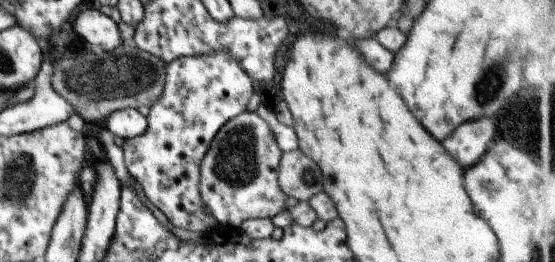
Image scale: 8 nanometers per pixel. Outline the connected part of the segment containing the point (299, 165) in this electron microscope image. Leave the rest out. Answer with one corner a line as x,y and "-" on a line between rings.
297,149
281,155
277,182
286,197
308,202
323,191
324,176
322,170
318,170
318,164

